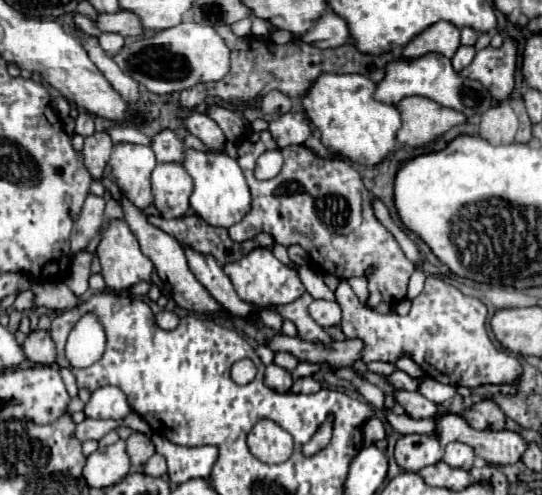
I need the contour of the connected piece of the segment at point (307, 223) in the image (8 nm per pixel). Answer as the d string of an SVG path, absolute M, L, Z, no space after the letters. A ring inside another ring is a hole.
M270 131L250 133L238 145L238 163L252 193L252 209L240 223L228 229L230 239L242 243L262 231L270 233L274 235L276 243L284 247L300 245L306 251L312 267L322 273L330 273L340 281L366 275L370 307L376 307L382 301L402 301L406 297L408 279L416 265L404 257L396 239L378 223L374 213L364 211L364 183L358 171L344 159L322 159L304 145L290 145L282 149L284 167L278 177L270 181L258 181L254 177L256 159L270 149L280 149ZM368 269L372 269L370 275L366 273Z

